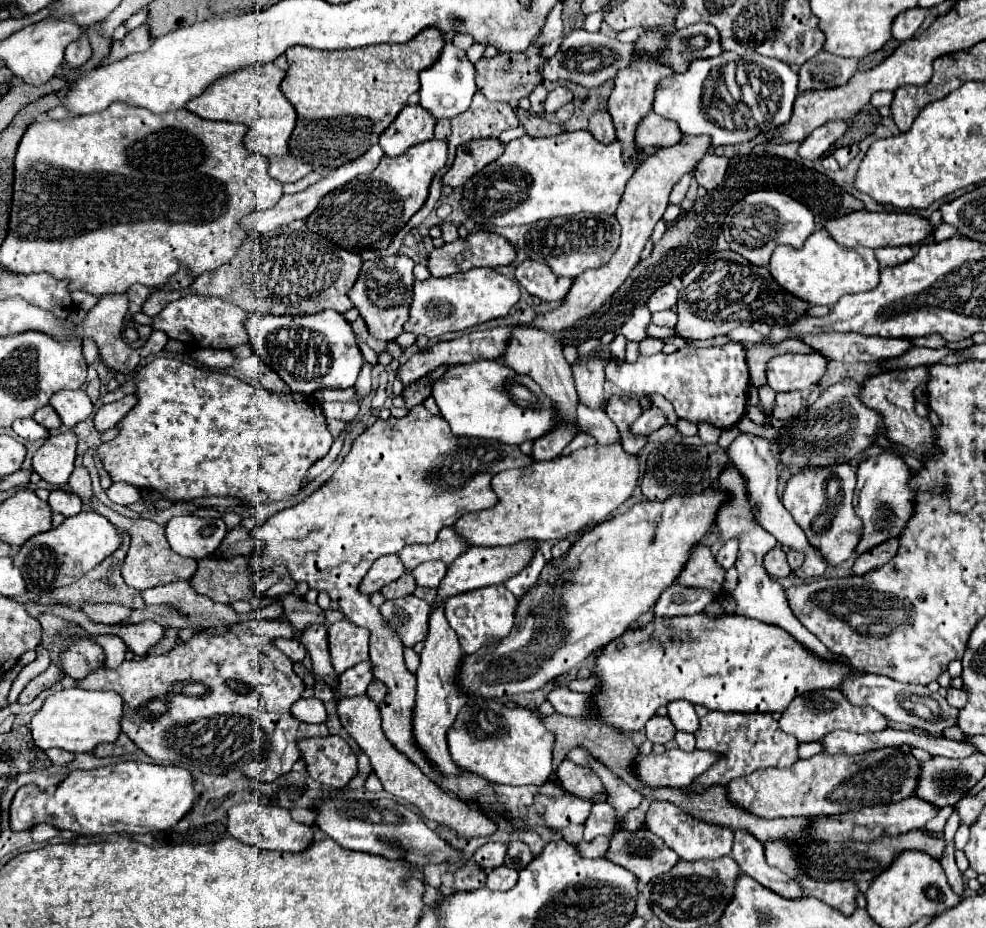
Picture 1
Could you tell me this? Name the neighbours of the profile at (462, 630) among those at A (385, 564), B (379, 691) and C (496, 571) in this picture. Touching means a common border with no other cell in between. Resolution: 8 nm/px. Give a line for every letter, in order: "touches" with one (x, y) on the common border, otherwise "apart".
A: apart
B: apart
C: touches (473, 588)

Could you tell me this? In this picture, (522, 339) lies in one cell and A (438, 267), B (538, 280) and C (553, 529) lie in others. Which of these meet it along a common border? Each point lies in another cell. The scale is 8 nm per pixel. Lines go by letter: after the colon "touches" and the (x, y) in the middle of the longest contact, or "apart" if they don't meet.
A: apart
B: apart
C: touches (547, 460)

